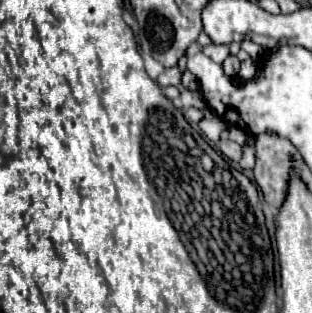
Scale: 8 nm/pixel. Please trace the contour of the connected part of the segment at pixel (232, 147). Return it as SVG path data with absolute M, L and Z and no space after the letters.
M219 140L219 142L217 142L217 148L219 148L229 160L239 162L239 158L241 158L241 146L239 146L237 142L233 142L233 140Z

